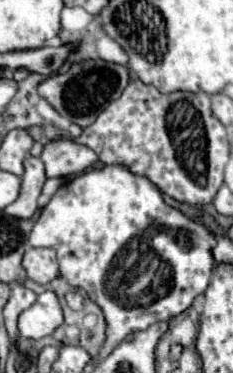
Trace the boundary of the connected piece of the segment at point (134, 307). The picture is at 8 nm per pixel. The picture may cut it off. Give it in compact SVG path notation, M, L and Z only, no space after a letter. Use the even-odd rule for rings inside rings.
M127 167L95 169L87 175L79 175L69 183L61 185L59 191L51 197L51 201L43 207L41 217L33 225L29 245L53 247L57 251L61 277L65 277L73 287L85 289L89 299L103 309L107 319L107 341L103 345L101 357L107 357L107 353L111 353L111 349L115 349L115 345L119 345L119 341L123 341L123 337L127 337L129 333L147 329L155 321L171 319L177 313L191 307L195 297L205 293L215 267L211 257L211 247L215 245L215 241L207 233L207 229L189 219L187 215L183 215L179 209L169 207L163 201L159 189L151 185L151 181L133 175ZM181 233L185 235L187 241L179 237ZM143 255L147 255L151 263L149 287L141 289L141 293L135 293L131 289L139 277L137 265Z

